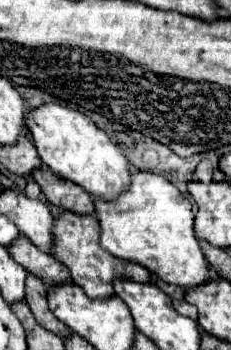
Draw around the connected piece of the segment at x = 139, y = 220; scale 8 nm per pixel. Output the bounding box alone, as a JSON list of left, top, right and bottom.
[94,171,210,289]

